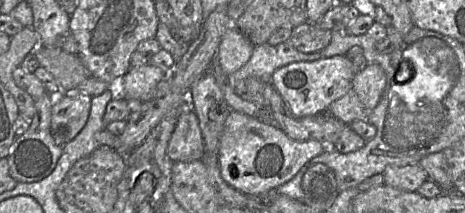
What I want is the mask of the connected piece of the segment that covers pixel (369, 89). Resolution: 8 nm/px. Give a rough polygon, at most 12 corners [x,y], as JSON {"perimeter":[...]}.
{"perimeter":[[378,64],[367,65],[352,89],[369,111],[379,103],[386,76]]}

